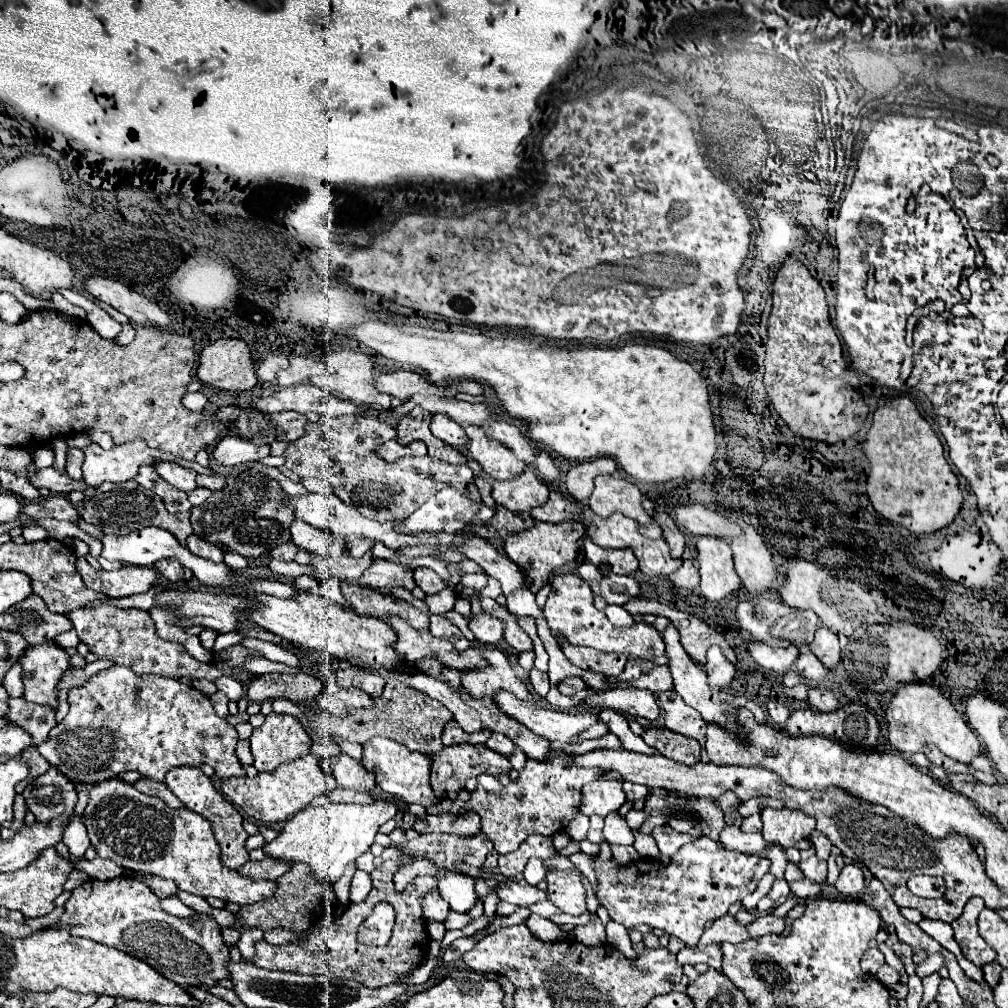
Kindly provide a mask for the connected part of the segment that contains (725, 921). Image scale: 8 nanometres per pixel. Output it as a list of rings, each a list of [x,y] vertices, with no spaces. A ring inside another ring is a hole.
[[[725,914],[725,916],[717,918],[711,924],[711,928],[705,928],[697,948],[705,948],[713,942],[733,942],[733,944],[737,944],[737,942],[745,942],[747,938],[751,938],[747,934],[747,930],[743,926],[739,926],[731,914]]]

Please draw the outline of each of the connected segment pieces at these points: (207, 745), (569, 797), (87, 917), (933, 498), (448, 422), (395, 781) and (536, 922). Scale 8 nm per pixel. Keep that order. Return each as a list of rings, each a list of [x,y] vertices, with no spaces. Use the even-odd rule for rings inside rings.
[[[111,666],[97,672],[85,686],[69,692],[69,714],[49,732],[49,738],[37,746],[41,756],[61,770],[71,780],[97,784],[119,776],[121,772],[137,770],[139,774],[161,782],[175,766],[209,764],[219,780],[245,776],[243,766],[235,756],[237,730],[223,718],[215,716],[211,700],[189,684],[167,676],[137,676],[129,668]]]
[[[553,752],[545,762],[527,760],[525,768],[519,774],[519,780],[505,786],[499,794],[489,794],[483,786],[477,786],[477,790],[471,794],[471,800],[467,802],[465,814],[479,814],[483,832],[493,842],[495,850],[499,854],[509,854],[517,850],[521,842],[525,842],[525,838],[529,838],[531,834],[551,836],[565,830],[569,820],[577,814],[579,792],[583,784],[595,780],[597,776],[599,772],[595,768],[581,768],[573,764],[567,754],[563,756],[563,752]]]
[[[119,876],[113,880],[89,878],[71,892],[61,920],[51,928],[67,926],[73,936],[89,938],[131,954],[183,988],[211,988],[217,986],[219,980],[229,978],[227,964],[231,956],[221,940],[221,926],[217,920],[203,912],[195,914],[199,916],[199,928],[165,912],[153,890],[131,876]]]
[[[905,396],[893,398],[875,410],[863,452],[871,462],[867,496],[873,508],[887,520],[921,534],[949,526],[959,514],[963,502],[959,480],[943,456],[937,434],[923,420],[913,400]]]
[[[433,414],[431,432],[453,448],[463,448],[469,442],[469,436],[465,434],[465,430],[455,420],[451,420],[447,414]]]
[[[375,736],[363,744],[361,764],[363,764],[363,768],[367,768],[367,772],[377,776],[377,784],[385,794],[391,794],[407,804],[415,802],[421,806],[431,806],[431,804],[439,802],[439,798],[433,794],[433,788],[429,782],[431,760],[421,752],[411,752],[409,748],[405,748],[403,744],[399,744],[391,738]]]
[[[531,914],[527,918],[527,928],[531,930],[531,934],[539,940],[545,940],[545,942],[559,942],[559,940],[565,940],[569,934],[561,930],[559,924],[551,922],[549,918],[541,918],[537,914]]]

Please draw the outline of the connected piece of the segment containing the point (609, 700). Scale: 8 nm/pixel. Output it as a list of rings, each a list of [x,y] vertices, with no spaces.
[[[613,688],[605,694],[593,694],[585,700],[585,706],[589,706],[593,712],[609,708],[629,716],[643,716],[647,720],[657,720],[661,714],[655,694],[639,688]]]

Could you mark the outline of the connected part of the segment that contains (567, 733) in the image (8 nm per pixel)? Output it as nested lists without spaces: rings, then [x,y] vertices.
[[[497,692],[493,700],[499,704],[503,712],[507,712],[511,718],[519,720],[523,726],[527,726],[537,736],[547,738],[549,742],[559,740],[565,744],[575,744],[579,736],[591,726],[597,724],[599,718],[589,712],[569,714],[569,712],[557,712],[547,710],[537,704],[529,704],[523,700],[517,700],[511,696],[511,692]]]

